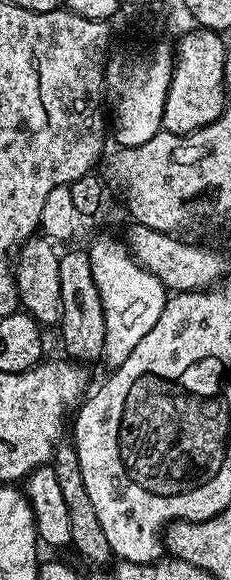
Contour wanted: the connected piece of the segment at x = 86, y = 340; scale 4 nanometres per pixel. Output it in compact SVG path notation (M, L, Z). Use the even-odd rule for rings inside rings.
M86 249L71 250L59 259L61 268L61 316L57 331L63 337L66 357L80 364L100 361L105 348L105 312L101 308L101 296L93 280L91 256Z

